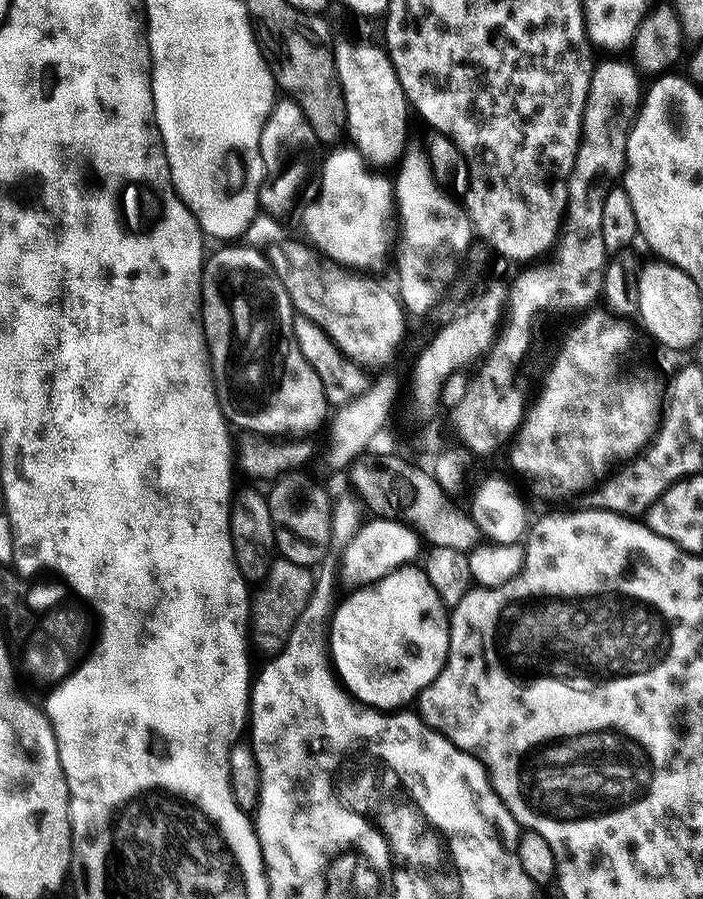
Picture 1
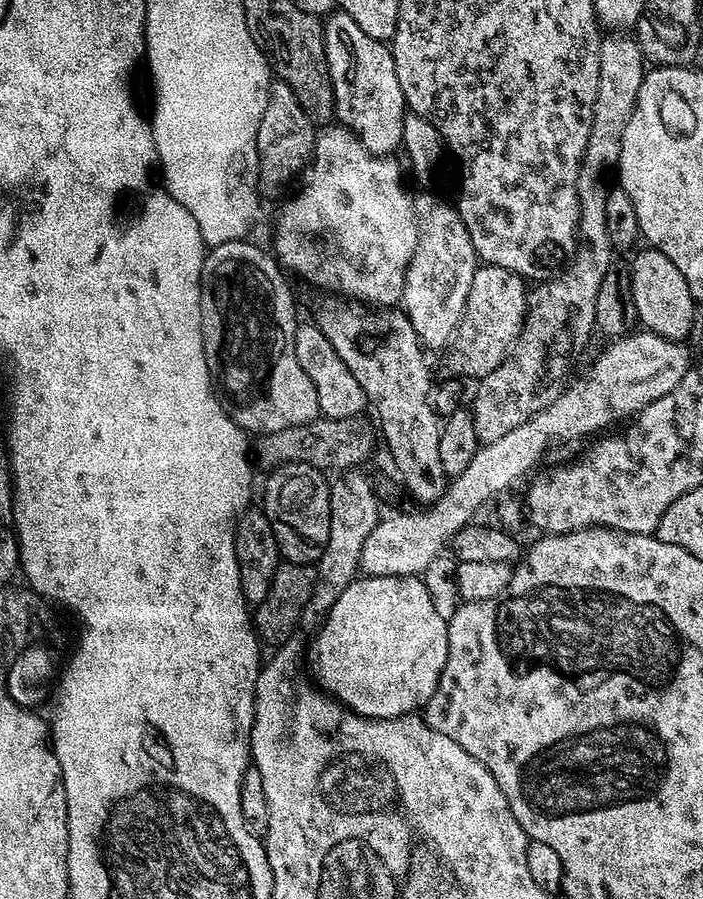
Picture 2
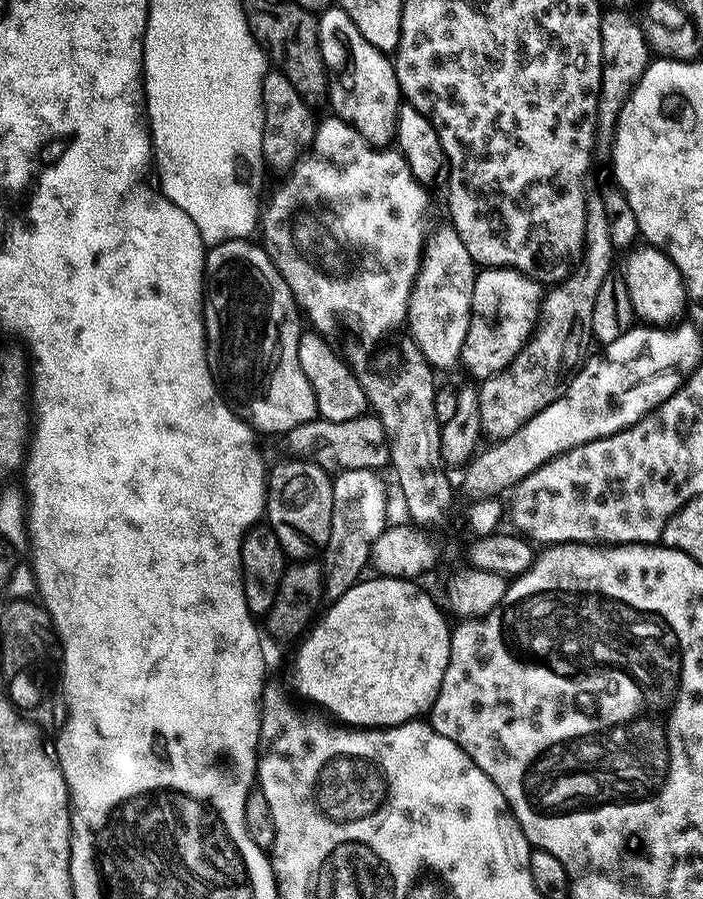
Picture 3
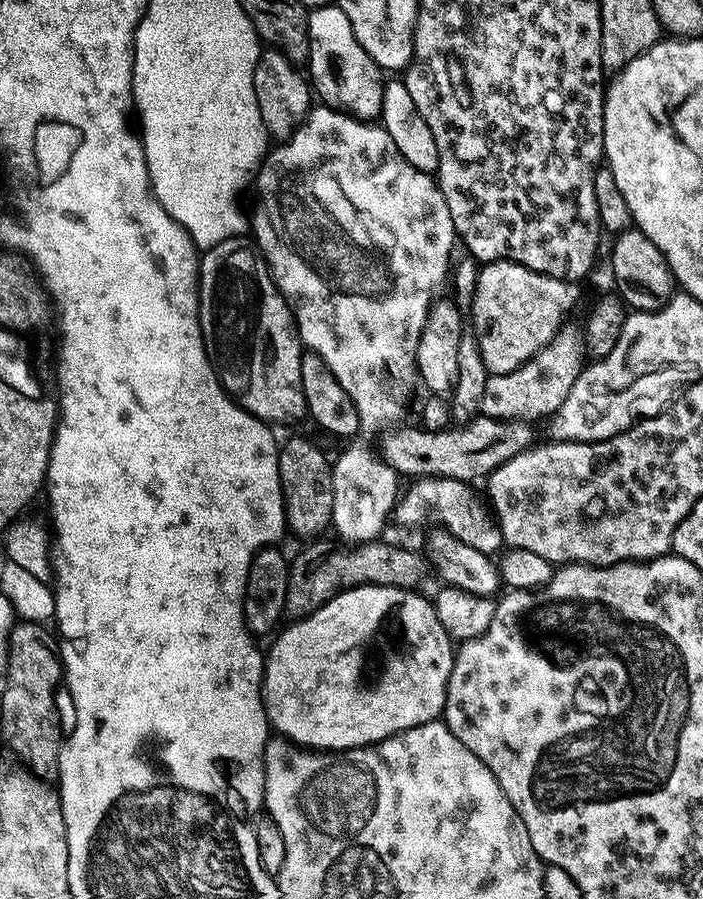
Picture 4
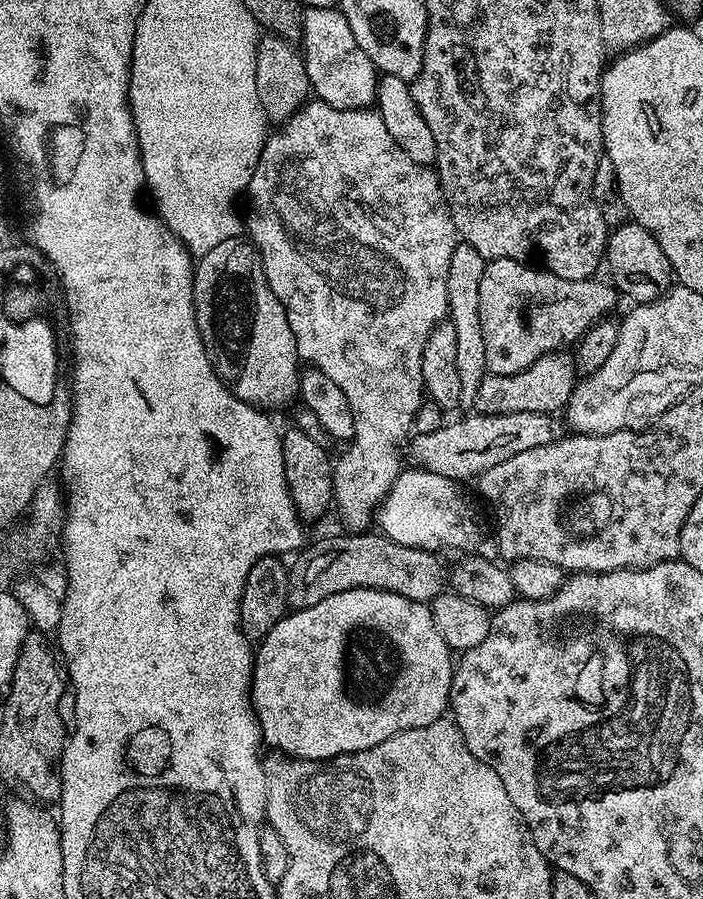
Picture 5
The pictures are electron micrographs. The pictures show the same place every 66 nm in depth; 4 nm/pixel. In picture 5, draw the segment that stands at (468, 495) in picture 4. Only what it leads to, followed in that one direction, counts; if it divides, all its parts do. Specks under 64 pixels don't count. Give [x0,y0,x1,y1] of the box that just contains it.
[378,466,498,561]

